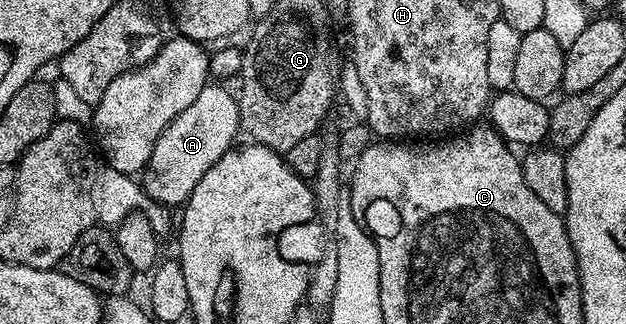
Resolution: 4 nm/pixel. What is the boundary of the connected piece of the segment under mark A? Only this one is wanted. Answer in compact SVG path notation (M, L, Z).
M207 84L196 100L184 112L180 112L175 119L172 119L166 130L156 140L151 158L147 160L144 173L140 178L142 189L146 191L146 197L151 203L163 202L166 206L181 207L196 188L196 184L200 184L200 176L204 176L204 172L208 172L208 168L212 168L212 164L216 164L220 160L220 156L227 154L235 145L234 137L240 134L238 100L233 93L229 94L222 87L225 85L216 85L220 86Z

